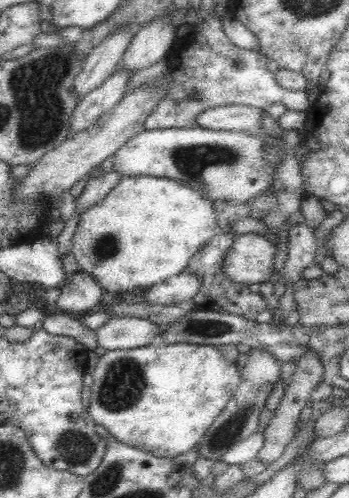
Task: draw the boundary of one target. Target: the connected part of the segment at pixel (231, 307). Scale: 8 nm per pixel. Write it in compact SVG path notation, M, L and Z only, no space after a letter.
M222 231L199 249L197 253L191 255L191 259L187 261L185 272L195 274L195 276L201 276L200 291L191 301L203 310L211 308L213 311L230 313L257 323L271 323L273 322L273 318L267 302L263 301L258 293L251 293L248 290L248 284L231 282L223 274L223 268L221 268L221 265L223 265L223 257L225 257L225 251L231 247L231 243L235 237L237 235L233 232Z

